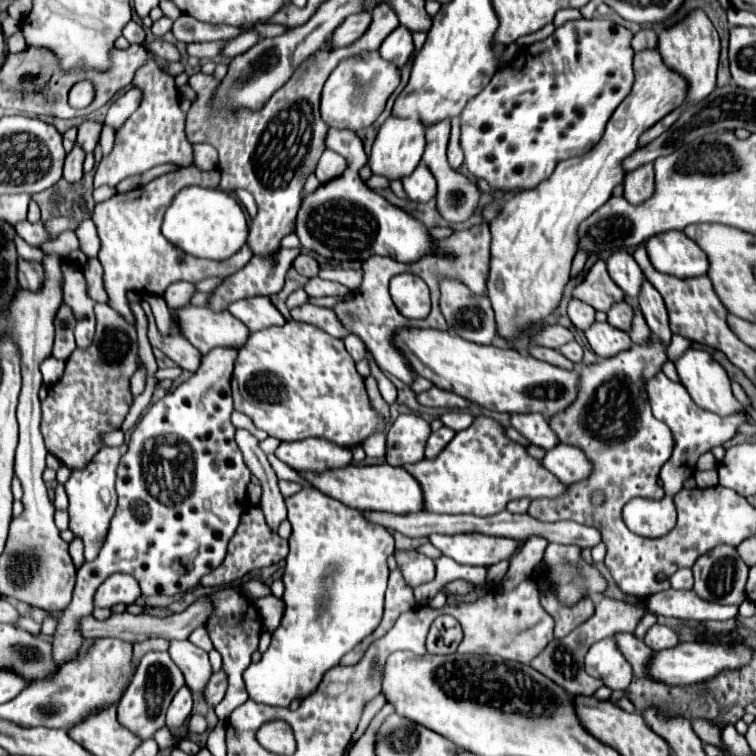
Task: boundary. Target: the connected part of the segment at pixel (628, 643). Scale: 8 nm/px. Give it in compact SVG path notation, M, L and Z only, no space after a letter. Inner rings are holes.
M633 633L615 635L613 639L615 639L615 643L619 643L619 651L623 651L623 657L631 663L633 673L637 677L647 677L647 663L651 659L653 651L641 639L637 639Z

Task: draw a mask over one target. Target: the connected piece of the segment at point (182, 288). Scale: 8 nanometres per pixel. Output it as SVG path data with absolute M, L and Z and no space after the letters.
M179 281L179 283L173 283L171 287L167 287L167 291L163 293L163 299L165 299L169 311L173 311L175 307L185 307L193 293L195 293L195 287L191 283Z

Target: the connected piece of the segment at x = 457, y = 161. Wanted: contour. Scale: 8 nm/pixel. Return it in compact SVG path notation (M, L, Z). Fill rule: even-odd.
M451 129L451 139L449 139L449 149L447 149L447 159L453 169L459 169L463 163L463 151L459 147L459 129Z

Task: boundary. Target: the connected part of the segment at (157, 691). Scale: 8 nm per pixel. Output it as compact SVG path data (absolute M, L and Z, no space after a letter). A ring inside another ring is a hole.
M149 651L143 655L141 663L137 665L137 671L133 675L133 681L129 683L119 707L117 707L117 719L119 723L129 729L131 733L139 735L139 739L151 739L155 731L165 727L165 713L173 699L173 695L185 685L183 673L179 667L171 661L169 653L161 651Z

